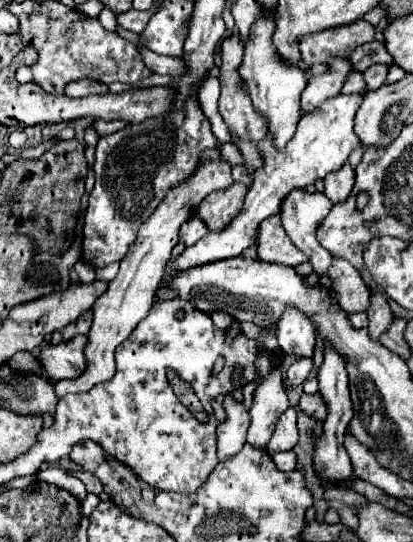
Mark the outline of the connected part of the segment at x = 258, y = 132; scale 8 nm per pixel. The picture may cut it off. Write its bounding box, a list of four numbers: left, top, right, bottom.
[219,36,267,174]

